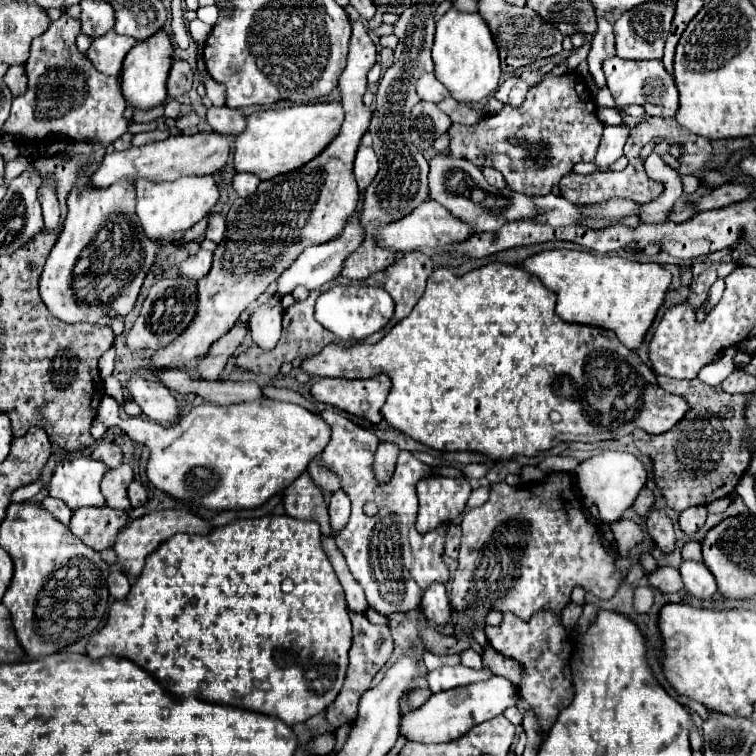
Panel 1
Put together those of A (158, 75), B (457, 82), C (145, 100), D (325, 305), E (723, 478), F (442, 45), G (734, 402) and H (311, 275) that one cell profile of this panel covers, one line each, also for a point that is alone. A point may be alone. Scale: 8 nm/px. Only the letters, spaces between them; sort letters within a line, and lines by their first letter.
A C
B F
D
E G
H

